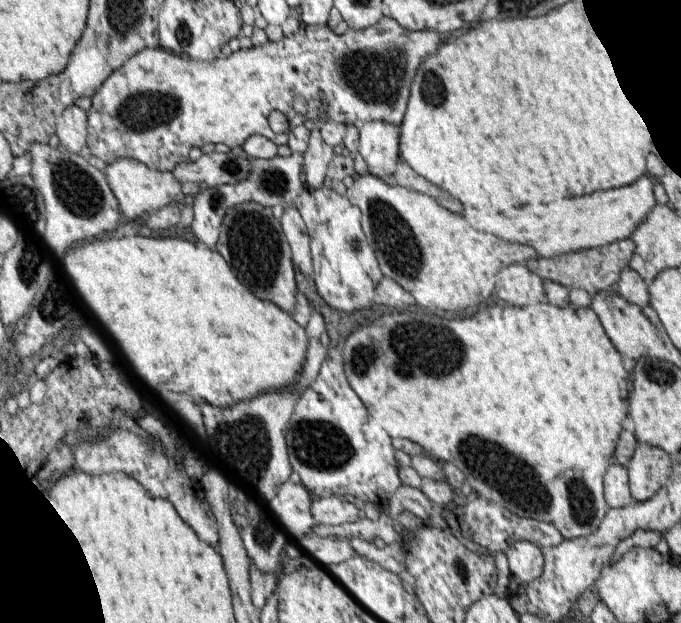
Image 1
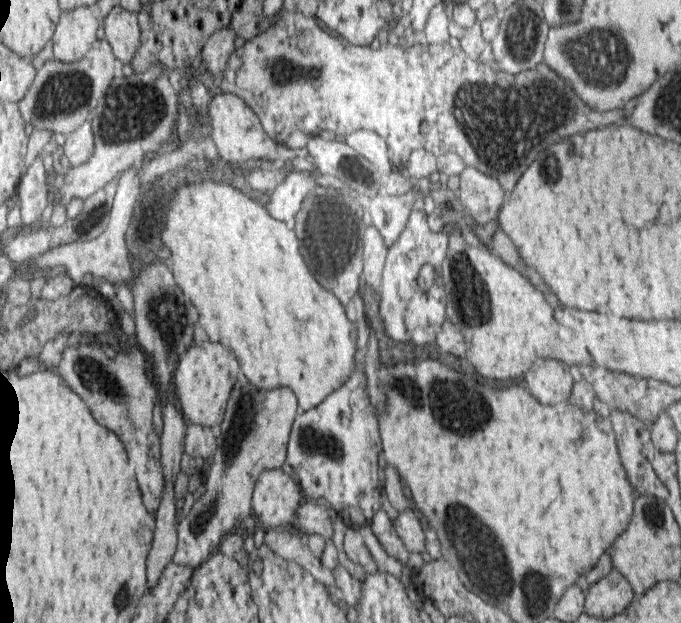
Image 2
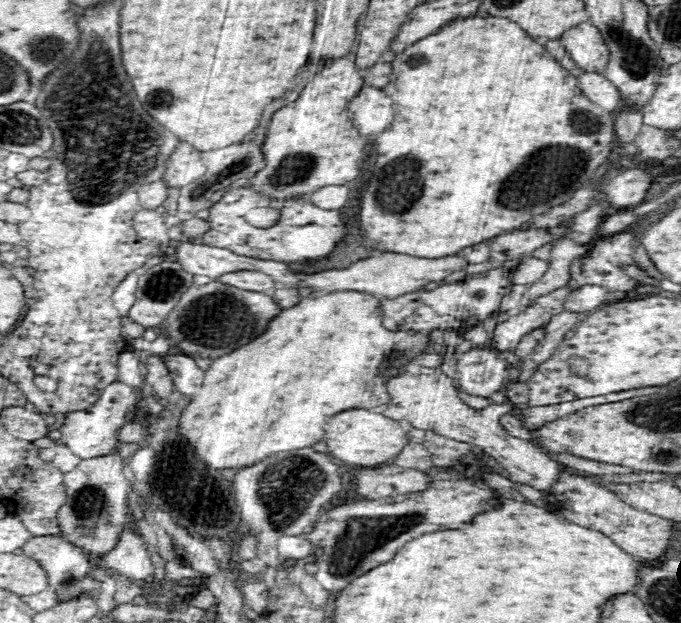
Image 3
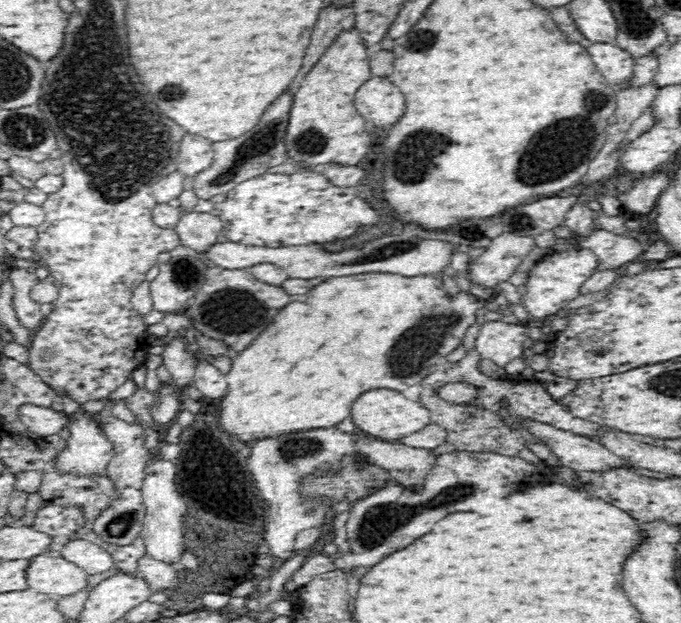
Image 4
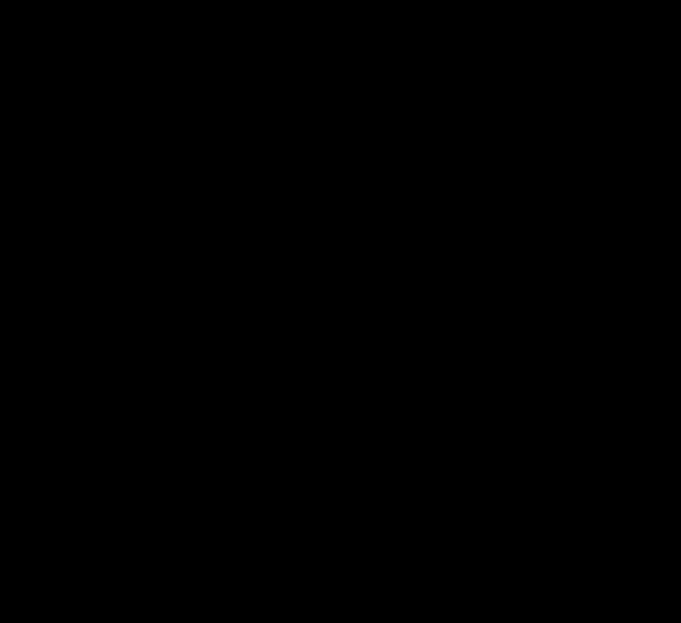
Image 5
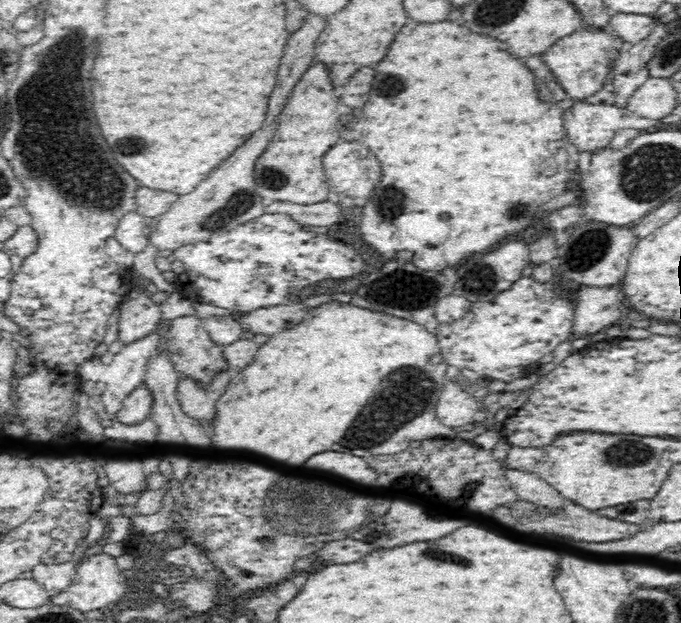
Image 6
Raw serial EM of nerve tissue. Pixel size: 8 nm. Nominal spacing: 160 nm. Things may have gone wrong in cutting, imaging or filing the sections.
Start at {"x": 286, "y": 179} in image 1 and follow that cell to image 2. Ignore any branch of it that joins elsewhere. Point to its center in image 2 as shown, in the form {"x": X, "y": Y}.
{"x": 286, "y": 198}

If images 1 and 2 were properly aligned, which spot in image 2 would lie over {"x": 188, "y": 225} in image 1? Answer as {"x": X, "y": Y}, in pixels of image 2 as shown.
{"x": 277, "y": 191}

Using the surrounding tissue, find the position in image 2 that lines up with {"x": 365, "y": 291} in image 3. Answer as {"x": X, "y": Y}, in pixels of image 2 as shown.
{"x": 364, "y": 382}

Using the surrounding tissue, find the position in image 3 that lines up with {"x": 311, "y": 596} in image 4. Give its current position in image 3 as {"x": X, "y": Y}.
{"x": 280, "y": 606}

